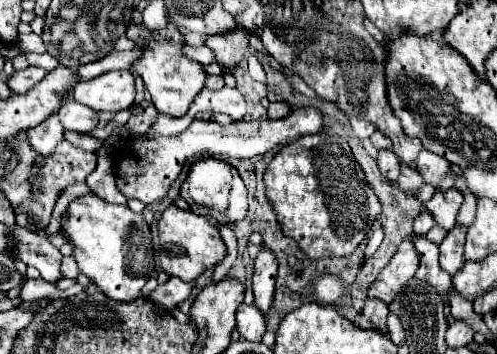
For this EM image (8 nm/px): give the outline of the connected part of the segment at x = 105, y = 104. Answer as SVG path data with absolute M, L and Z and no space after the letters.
M109 71L101 77L81 81L73 89L73 99L95 111L117 113L135 99L135 79L131 71Z

